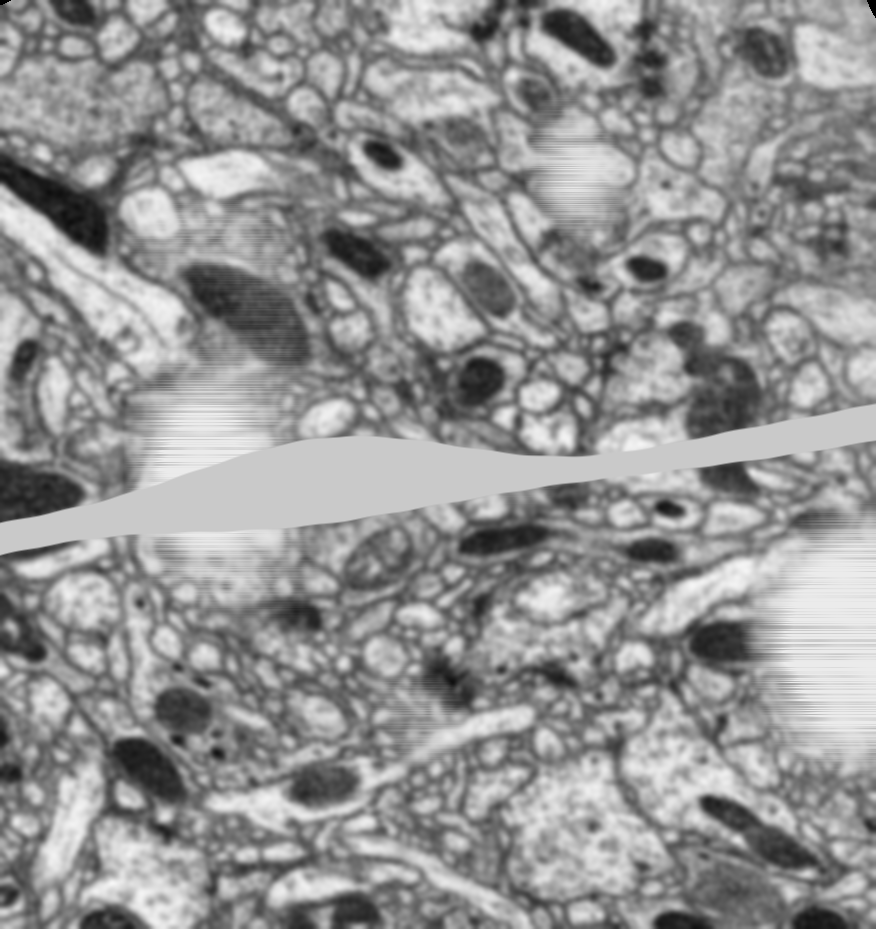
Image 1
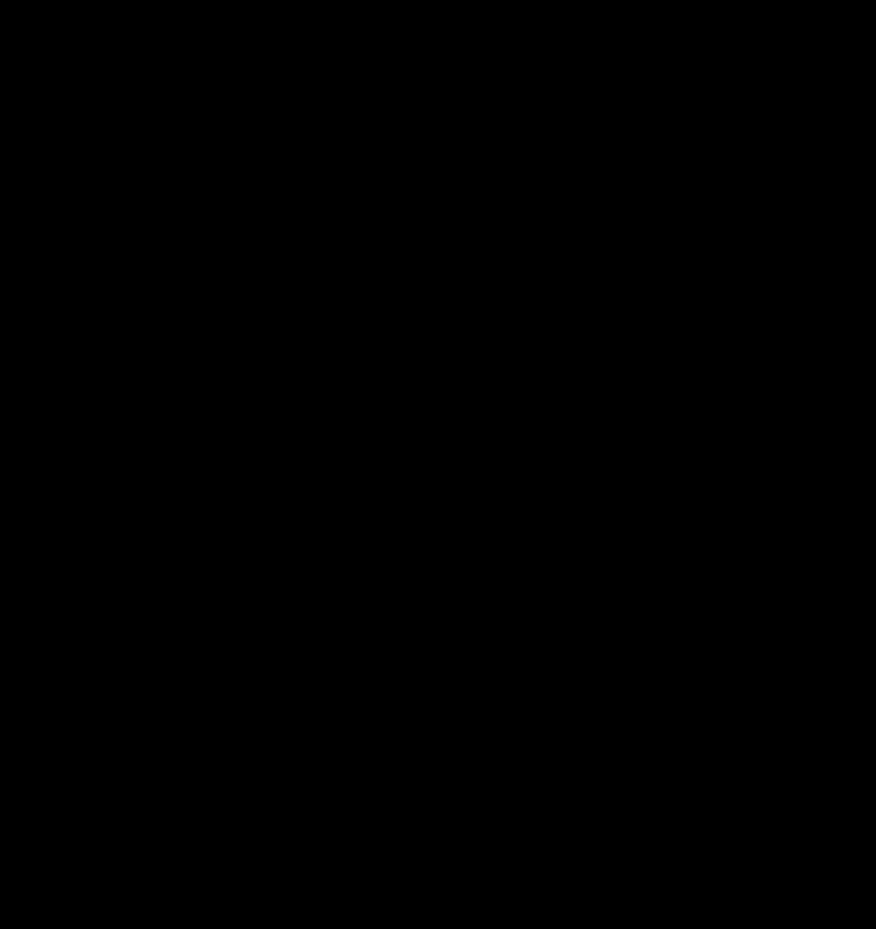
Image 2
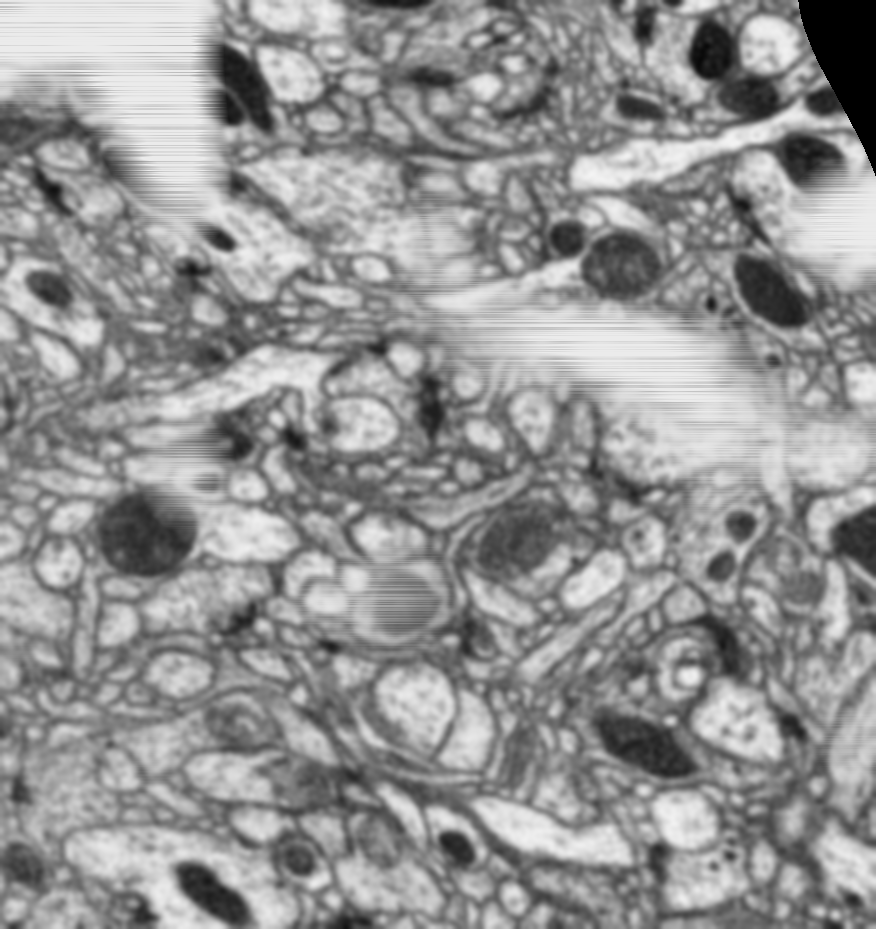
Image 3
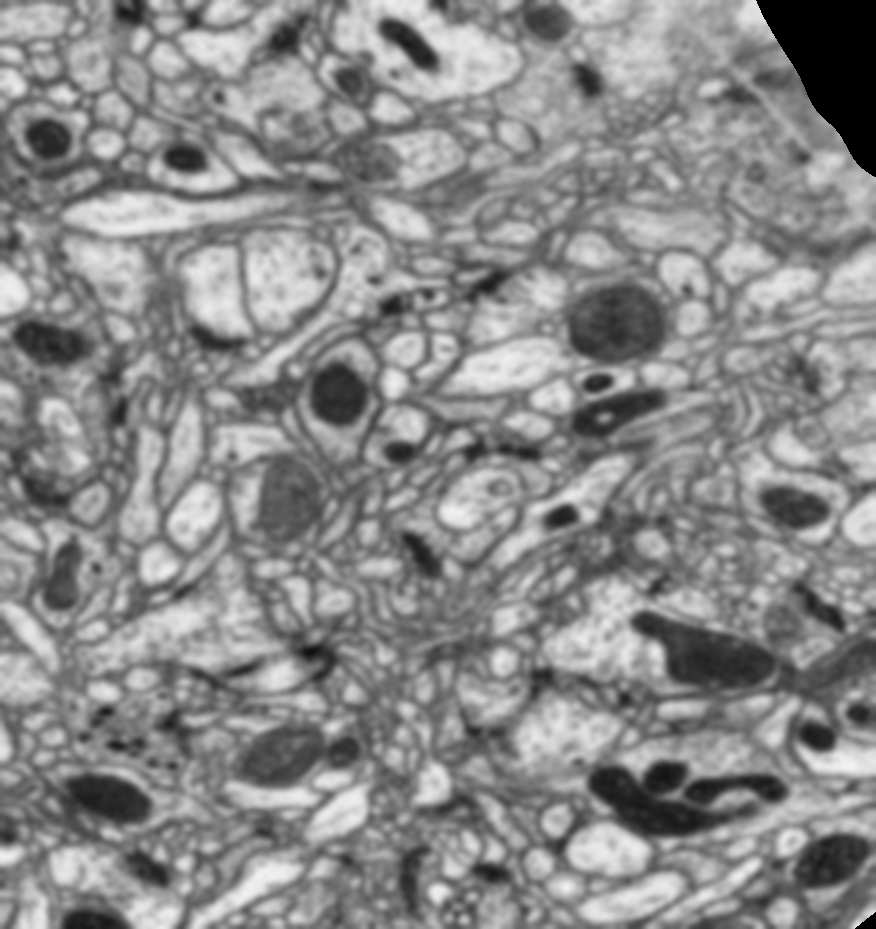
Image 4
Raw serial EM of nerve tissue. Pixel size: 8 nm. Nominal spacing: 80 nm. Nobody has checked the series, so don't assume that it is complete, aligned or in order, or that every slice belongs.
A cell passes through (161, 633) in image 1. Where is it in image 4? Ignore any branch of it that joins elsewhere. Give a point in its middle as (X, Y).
(102, 691)

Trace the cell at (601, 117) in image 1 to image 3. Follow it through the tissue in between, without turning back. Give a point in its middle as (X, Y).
(172, 797)

